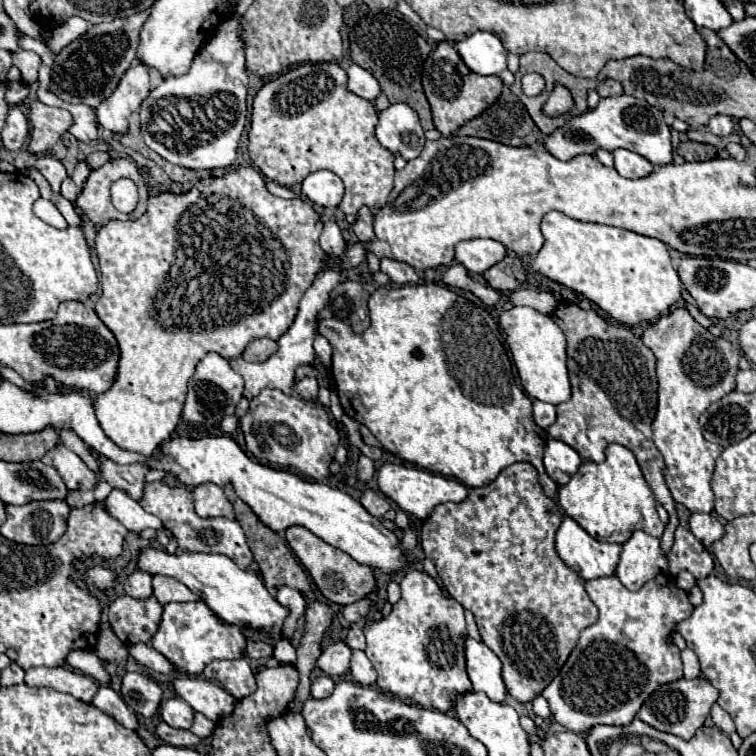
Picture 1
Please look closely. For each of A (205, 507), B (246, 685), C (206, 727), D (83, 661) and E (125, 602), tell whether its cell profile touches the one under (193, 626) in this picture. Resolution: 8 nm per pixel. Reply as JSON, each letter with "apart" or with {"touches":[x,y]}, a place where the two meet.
{"A":"apart","B":{"touches":[219,658]},"C":"apart","D":"apart","E":{"touches":[158,625]}}

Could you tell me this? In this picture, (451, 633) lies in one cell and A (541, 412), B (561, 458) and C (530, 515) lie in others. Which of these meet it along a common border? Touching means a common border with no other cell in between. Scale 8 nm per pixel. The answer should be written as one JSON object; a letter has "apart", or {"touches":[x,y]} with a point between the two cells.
{"A":"apart","B":"apart","C":{"touches":[458,601]}}

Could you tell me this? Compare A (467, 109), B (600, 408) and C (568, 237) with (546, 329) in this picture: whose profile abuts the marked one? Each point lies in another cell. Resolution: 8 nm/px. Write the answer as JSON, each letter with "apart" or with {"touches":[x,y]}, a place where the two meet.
{"A":"apart","B":{"touches":[565,359]},"C":"apart"}

